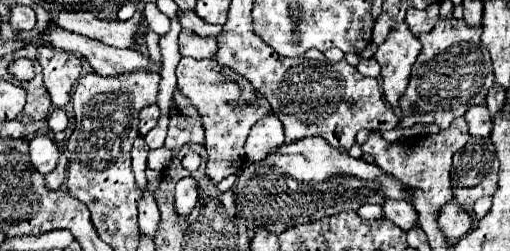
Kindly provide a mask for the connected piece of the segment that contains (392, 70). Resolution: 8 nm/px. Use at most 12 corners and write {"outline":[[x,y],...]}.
{"outline":[[407,23],[395,25],[375,59],[383,95],[399,107],[421,43]]}

